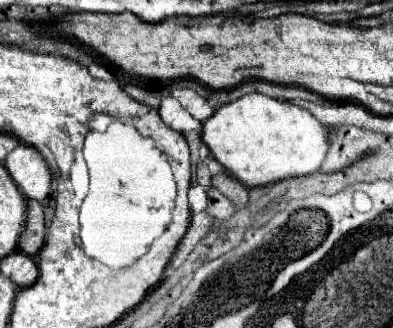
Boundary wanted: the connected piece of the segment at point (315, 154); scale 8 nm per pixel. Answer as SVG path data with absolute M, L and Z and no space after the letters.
M252 93L222 105L204 121L202 141L210 153L246 187L260 187L288 177L312 175L328 153L328 129L306 109L294 103Z

